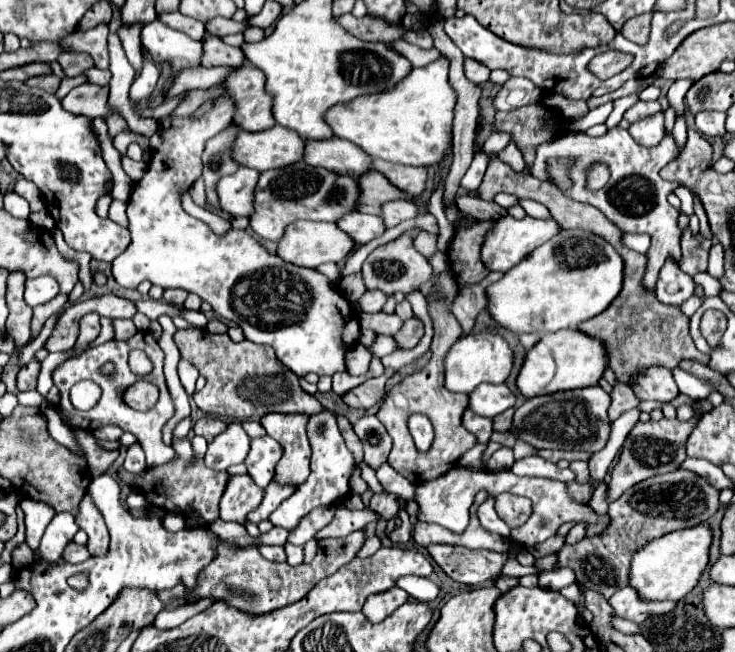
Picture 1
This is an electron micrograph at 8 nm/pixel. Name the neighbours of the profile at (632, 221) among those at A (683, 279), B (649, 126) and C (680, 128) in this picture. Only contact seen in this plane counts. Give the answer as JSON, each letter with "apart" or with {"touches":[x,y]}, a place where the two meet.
{"A":{"touches":[662,266]},"B":{"touches":[642,144]},"C":{"touches":[675,140]}}

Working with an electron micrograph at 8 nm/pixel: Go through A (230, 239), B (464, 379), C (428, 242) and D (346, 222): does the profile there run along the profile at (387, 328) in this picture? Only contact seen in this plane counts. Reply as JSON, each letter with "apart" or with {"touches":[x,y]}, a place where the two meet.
{"A":{"touches":[358,320]},"B":"apart","C":"apart","D":"apart"}

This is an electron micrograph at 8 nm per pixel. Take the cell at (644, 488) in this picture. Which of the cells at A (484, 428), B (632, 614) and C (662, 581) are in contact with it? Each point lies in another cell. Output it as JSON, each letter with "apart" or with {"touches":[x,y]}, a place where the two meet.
{"A":"apart","B":{"touches":[618,590]},"C":{"touches":[653,540]}}

